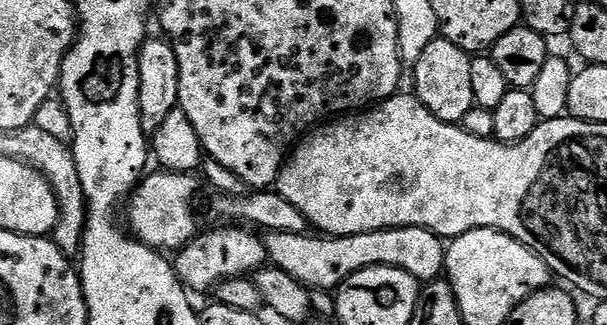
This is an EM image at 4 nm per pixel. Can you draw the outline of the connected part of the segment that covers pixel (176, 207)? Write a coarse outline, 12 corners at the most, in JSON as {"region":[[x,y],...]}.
{"region":[[145,175],[126,204],[131,235],[179,250],[198,234],[195,175]]}

